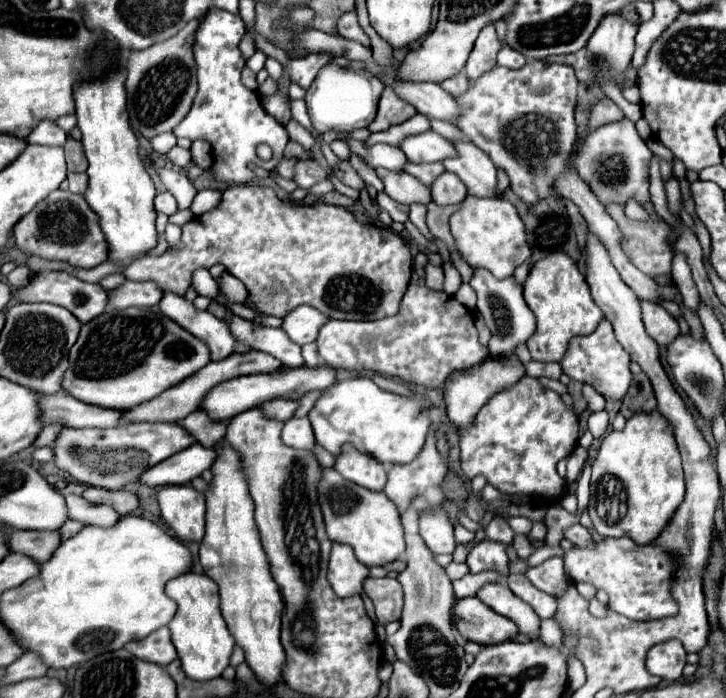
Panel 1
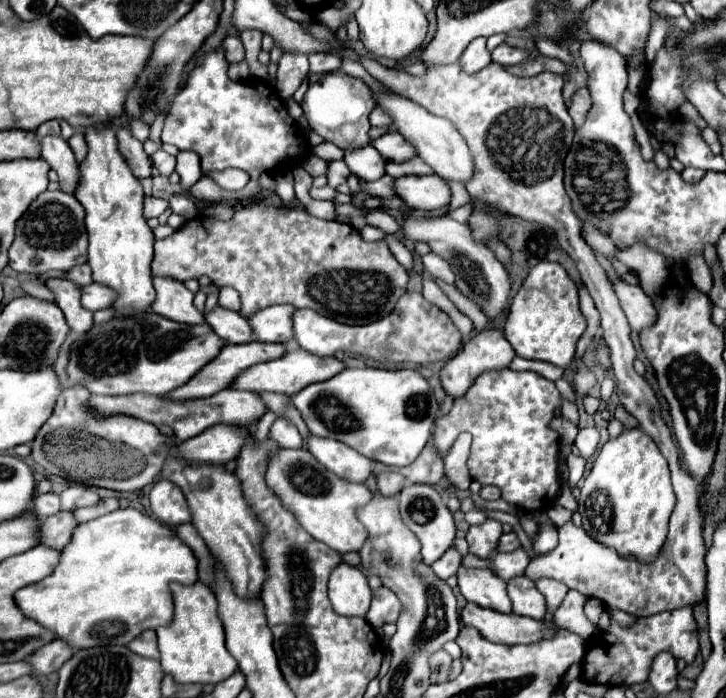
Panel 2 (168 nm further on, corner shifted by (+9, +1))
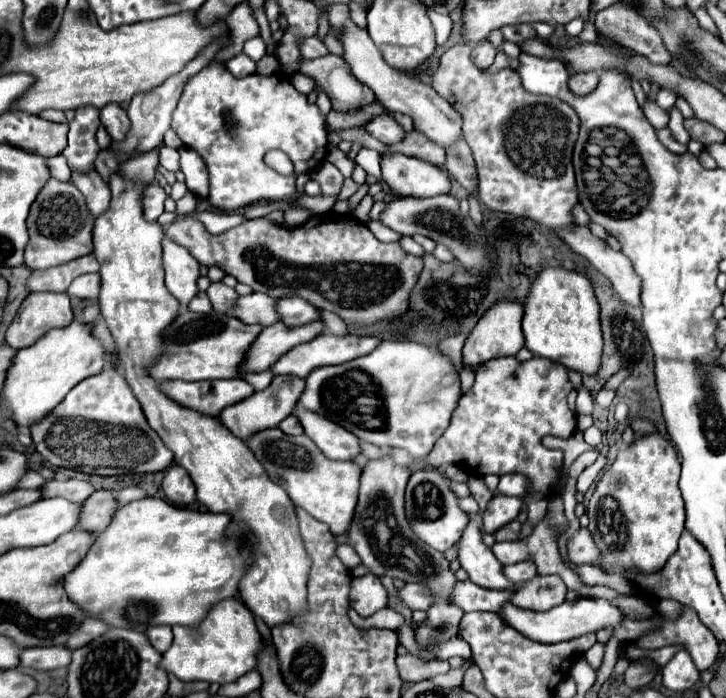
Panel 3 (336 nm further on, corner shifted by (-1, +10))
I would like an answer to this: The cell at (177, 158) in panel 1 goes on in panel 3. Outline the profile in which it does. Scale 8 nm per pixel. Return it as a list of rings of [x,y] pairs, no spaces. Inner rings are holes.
[[[161,146],[159,148],[159,166],[163,166],[165,170],[177,172],[179,170],[179,154],[175,148],[169,146]]]

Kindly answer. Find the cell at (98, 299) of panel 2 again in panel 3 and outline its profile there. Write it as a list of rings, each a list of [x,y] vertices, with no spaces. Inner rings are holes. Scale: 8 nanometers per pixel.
[[[83,274],[71,282],[71,286],[67,288],[67,294],[71,298],[79,298],[79,300],[97,298],[99,296],[99,284],[101,284],[99,274]]]

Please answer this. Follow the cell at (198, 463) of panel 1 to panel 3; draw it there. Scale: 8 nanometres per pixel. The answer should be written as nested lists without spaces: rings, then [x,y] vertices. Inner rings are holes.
[[[275,376],[273,382],[261,390],[261,392],[255,392],[251,394],[251,398],[245,398],[243,402],[237,402],[235,406],[229,406],[227,410],[223,410],[223,414],[219,414],[219,418],[223,420],[223,424],[241,440],[247,440],[251,434],[259,432],[259,430],[265,430],[265,428],[275,428],[283,418],[287,418],[287,414],[293,412],[293,408],[297,406],[303,390],[305,390],[305,380],[303,378],[295,378],[293,376],[293,382],[291,382],[291,390],[287,396],[281,396],[279,394],[279,386],[283,384],[283,380],[287,380],[287,376]]]

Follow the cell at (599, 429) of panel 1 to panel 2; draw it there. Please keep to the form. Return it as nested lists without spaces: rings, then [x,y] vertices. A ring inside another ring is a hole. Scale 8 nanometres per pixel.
[[[583,427],[583,429],[579,429],[575,445],[577,445],[579,455],[583,459],[589,459],[595,453],[597,443],[599,443],[599,431],[597,431],[597,427]]]

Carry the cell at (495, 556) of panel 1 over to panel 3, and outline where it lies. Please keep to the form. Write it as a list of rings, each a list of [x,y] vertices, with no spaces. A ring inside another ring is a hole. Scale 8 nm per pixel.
[[[495,494],[489,500],[487,510],[483,512],[483,532],[493,534],[495,530],[499,530],[501,526],[509,524],[511,520],[517,518],[517,514],[521,512],[523,506],[523,498],[513,498],[513,496],[505,496],[505,494]]]

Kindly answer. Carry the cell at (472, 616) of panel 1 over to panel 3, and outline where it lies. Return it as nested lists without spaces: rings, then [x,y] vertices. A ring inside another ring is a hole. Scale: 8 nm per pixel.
[[[577,598],[573,602],[567,600],[547,612],[521,610],[521,608],[515,608],[511,602],[507,602],[507,606],[503,606],[499,616],[503,616],[507,620],[507,624],[511,624],[523,636],[527,636],[535,642],[545,642],[545,644],[565,642],[571,638],[579,638],[581,634],[597,632],[601,628],[617,628],[625,618],[625,614],[617,606],[613,606],[609,600],[595,600],[595,598]]]

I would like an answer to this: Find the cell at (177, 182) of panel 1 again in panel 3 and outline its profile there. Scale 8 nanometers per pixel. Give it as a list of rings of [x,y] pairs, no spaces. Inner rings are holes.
[[[107,104],[101,110],[101,122],[113,140],[123,140],[131,124],[127,118],[127,112],[119,104]]]

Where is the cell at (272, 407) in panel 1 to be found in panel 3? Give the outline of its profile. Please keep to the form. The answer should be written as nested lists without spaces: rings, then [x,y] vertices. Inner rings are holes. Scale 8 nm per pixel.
[[[243,378],[197,382],[175,380],[163,382],[161,388],[175,402],[209,416],[219,416],[223,408],[253,394],[253,386],[249,386]]]

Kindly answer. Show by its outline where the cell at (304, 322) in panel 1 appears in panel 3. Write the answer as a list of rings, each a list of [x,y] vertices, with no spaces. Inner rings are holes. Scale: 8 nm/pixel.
[[[259,292],[239,296],[235,300],[235,310],[231,310],[231,314],[235,314],[235,318],[239,318],[241,322],[247,322],[247,324],[271,326],[279,320],[279,314],[275,310],[275,300],[271,300],[267,294],[259,294]]]

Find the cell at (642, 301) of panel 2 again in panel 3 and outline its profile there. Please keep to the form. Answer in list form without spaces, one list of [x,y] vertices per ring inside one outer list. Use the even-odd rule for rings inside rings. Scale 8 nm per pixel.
[[[579,224],[571,226],[571,230],[555,230],[555,234],[559,234],[571,246],[573,252],[587,258],[595,270],[607,276],[619,298],[623,298],[623,302],[631,306],[641,304],[641,280],[635,274],[631,262],[621,252],[611,250],[601,238],[593,236],[589,228]]]

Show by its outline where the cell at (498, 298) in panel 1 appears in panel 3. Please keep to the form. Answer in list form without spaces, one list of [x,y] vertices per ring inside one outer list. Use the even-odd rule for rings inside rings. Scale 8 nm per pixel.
[[[439,194],[431,198],[403,196],[397,200],[391,200],[385,204],[385,210],[381,212],[381,222],[387,228],[399,232],[401,236],[423,234],[435,242],[445,244],[465,270],[483,270],[491,264],[491,252],[483,244],[481,230],[473,224],[471,218],[461,218],[459,200],[455,200],[451,194]]]

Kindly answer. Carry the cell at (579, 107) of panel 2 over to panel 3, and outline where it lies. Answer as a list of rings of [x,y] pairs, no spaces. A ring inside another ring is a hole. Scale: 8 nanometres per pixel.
[[[577,72],[569,78],[569,90],[573,94],[591,94],[597,88],[599,74],[597,72]]]

